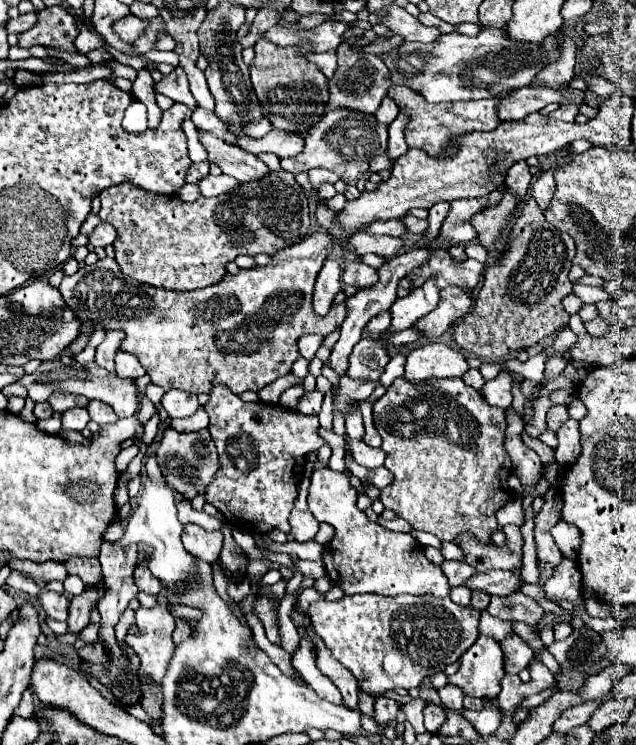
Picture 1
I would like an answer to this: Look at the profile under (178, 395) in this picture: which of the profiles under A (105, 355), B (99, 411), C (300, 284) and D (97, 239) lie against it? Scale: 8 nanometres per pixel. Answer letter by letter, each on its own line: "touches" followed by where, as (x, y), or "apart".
A: apart
B: apart
C: touches (183, 389)
D: apart

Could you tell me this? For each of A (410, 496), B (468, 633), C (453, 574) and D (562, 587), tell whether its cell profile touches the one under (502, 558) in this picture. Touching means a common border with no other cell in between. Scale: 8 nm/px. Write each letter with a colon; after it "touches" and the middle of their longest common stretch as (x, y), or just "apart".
A: touches (474, 538)
B: apart
C: touches (470, 565)
D: apart

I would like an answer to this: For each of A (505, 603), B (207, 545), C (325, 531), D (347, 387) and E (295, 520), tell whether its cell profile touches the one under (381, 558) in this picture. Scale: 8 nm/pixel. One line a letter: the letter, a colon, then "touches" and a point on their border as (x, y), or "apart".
A: apart
B: apart
C: touches (334, 531)
D: apart
E: touches (307, 503)

